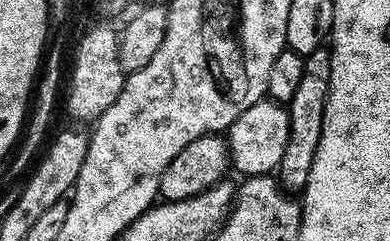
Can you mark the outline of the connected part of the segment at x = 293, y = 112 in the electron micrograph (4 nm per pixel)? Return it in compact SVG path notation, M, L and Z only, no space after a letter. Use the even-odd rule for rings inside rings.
M321 48L306 55L305 72L299 81L293 100L286 103L289 116L289 142L285 144L285 156L277 171L277 181L288 192L302 192L309 180L309 168L313 168L313 156L317 156L317 144L321 141L321 120L325 116L325 100L329 96L329 72L331 51Z

